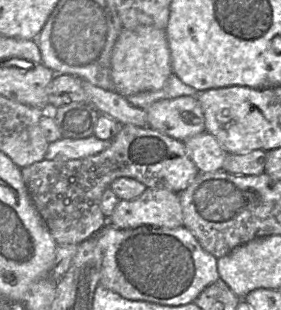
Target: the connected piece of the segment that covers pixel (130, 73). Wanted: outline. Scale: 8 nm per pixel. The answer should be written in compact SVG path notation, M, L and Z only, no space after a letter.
M152 27L122 29L112 50L110 68L113 91L123 97L163 88L172 74L165 30Z

